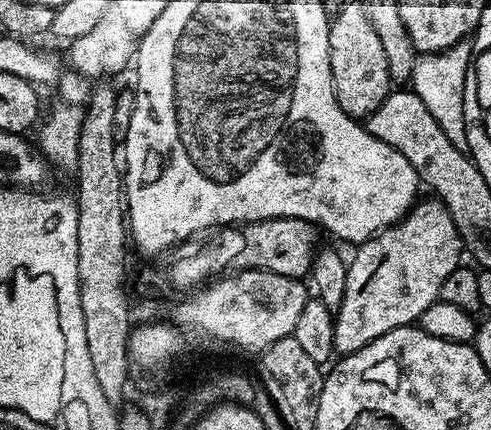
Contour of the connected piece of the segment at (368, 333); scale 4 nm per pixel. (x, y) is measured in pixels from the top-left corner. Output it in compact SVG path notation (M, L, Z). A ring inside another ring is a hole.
M430 199L431 201L420 200L418 203L411 206L407 215L399 220L395 225L389 225L386 229L376 233L375 236L362 242L358 246L359 249L355 253L355 258L350 258L347 267L347 278L345 279L345 299L341 303L341 307L334 314L335 316L335 353L346 355L355 353L361 347L365 347L369 343L373 343L373 339L377 339L381 335L385 335L389 331L393 331L402 325L415 325L419 320L419 316L431 306L434 301L439 300L439 292L441 291L441 283L445 283L445 278L453 275L455 269L460 268L461 261L459 256L464 256L465 246L463 240L459 238L459 228L453 223L450 211L443 206L442 200Z

